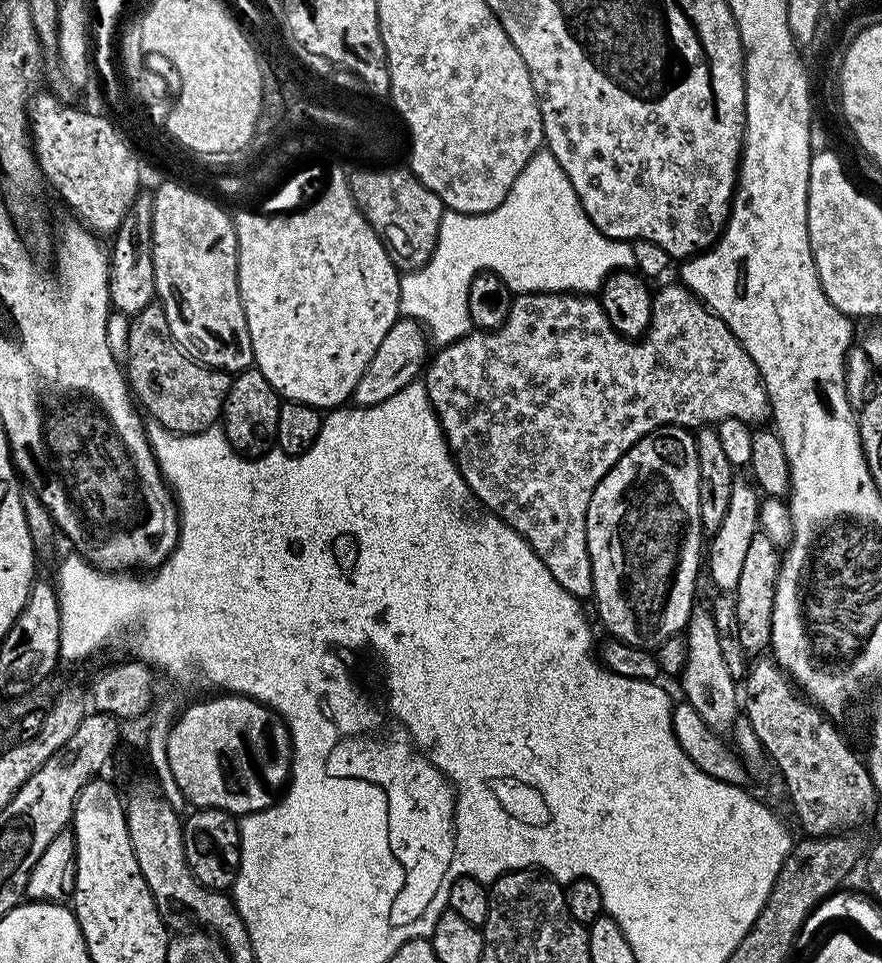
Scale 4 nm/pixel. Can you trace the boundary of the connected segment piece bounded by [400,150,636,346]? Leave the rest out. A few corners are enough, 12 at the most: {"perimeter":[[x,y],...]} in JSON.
{"perimeter":[[538,151],[502,206],[445,211],[400,311],[445,346],[473,331],[471,280],[596,294],[635,269]]}

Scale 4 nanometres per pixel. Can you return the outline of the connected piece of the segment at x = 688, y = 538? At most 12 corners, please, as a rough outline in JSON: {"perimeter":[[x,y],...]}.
{"perimeter":[[664,424],[586,510],[607,635],[659,649],[702,576],[695,435]]}

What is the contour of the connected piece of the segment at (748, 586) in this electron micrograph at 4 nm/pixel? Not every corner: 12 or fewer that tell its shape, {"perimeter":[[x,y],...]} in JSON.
{"perimeter":[[763,531],[750,540],[734,593],[750,658],[771,647],[781,559]]}

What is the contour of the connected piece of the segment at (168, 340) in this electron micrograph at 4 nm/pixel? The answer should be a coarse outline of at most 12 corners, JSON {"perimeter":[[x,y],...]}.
{"perimeter":[[150,303],[131,317],[135,403],[180,436],[217,427],[232,376],[172,339]]}

